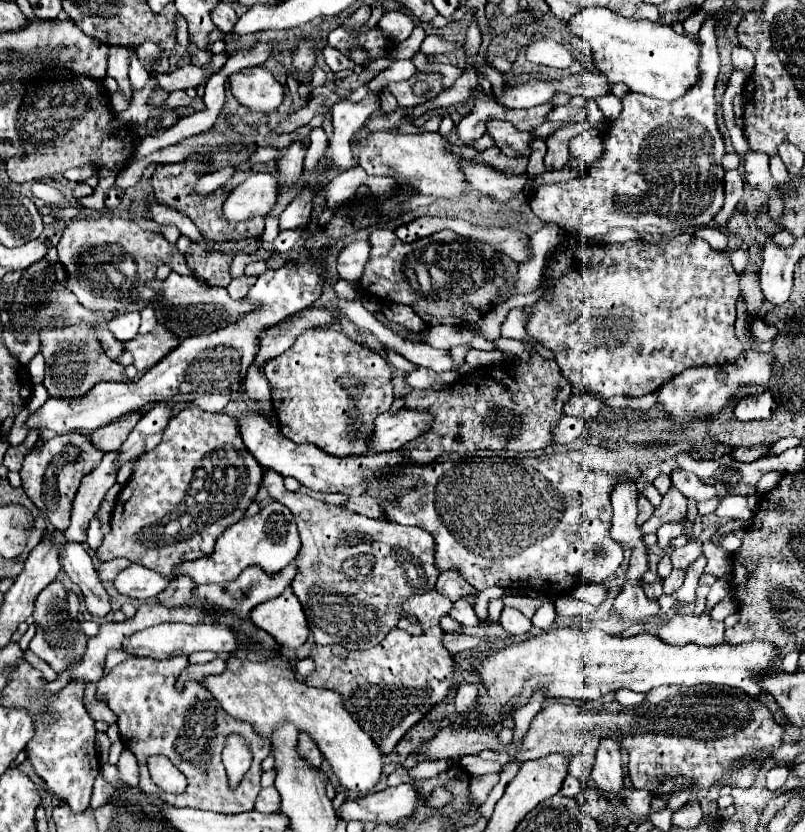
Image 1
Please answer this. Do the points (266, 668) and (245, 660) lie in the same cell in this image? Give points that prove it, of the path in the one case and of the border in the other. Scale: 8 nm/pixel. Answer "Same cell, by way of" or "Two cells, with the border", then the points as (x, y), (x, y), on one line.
Same cell, by way of (246, 663)

